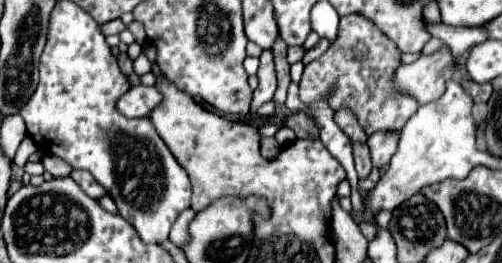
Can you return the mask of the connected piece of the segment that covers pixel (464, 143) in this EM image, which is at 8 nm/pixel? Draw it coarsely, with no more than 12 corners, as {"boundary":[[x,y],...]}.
{"boundary":[[446,82],[402,128],[364,208],[370,224],[424,186],[482,164],[472,98]]}

